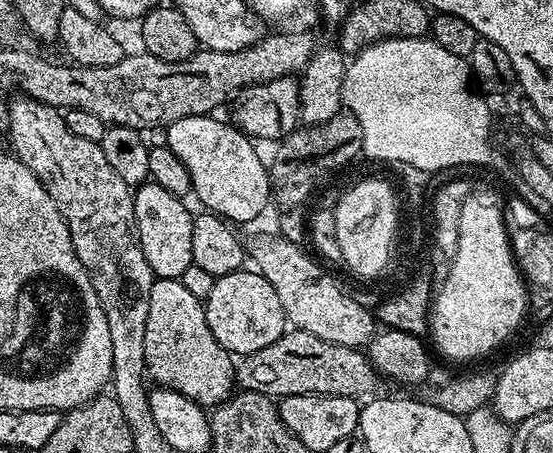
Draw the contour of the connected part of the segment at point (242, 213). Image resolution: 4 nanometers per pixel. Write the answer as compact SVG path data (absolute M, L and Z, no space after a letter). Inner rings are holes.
M189 115L177 119L164 131L164 141L171 152L186 166L192 182L192 193L206 211L220 214L230 223L253 222L270 205L271 191L267 162L257 155L248 134L236 125L228 126L217 116Z

